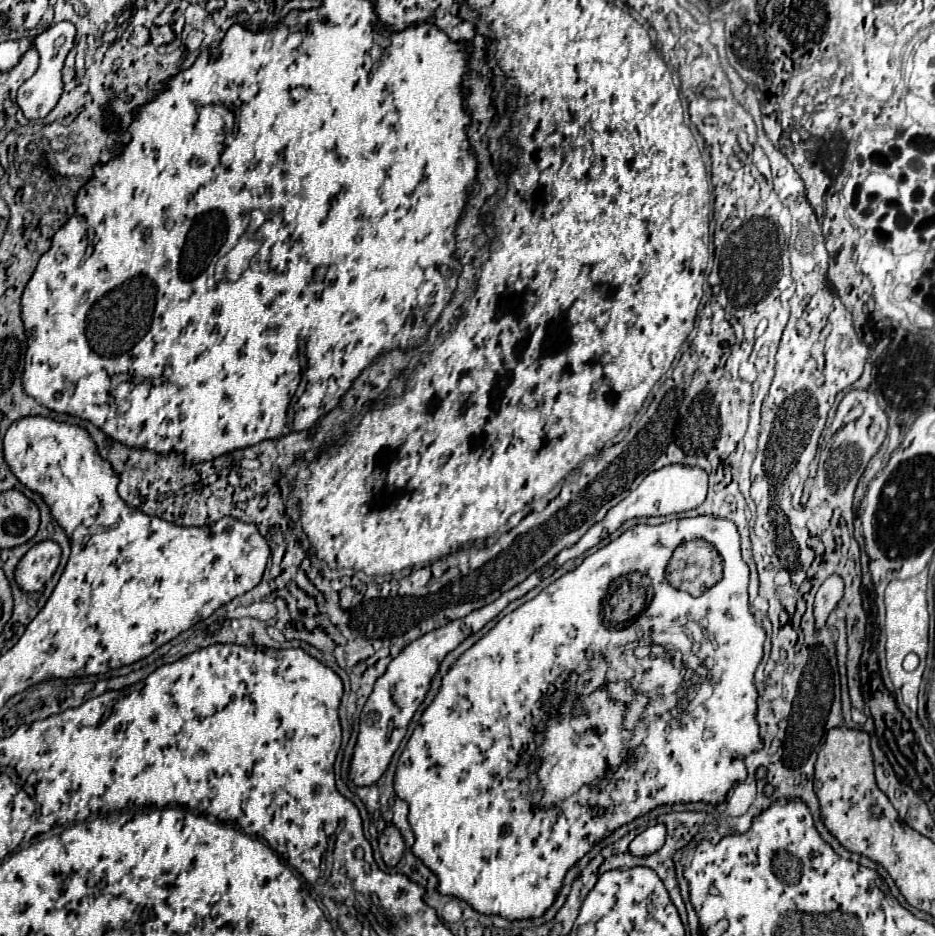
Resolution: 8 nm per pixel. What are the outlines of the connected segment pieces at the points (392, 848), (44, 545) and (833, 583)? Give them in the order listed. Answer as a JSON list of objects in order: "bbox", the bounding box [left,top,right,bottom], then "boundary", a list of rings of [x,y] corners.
[{"bbox":[378,825,404,867],"boundary":[[[388,825],[378,839],[378,847],[380,847],[384,863],[388,867],[396,867],[398,861],[402,859],[402,853],[404,853],[404,839],[394,825]]]},{"bbox":[16,541,62,591],"boundary":[[[42,541],[36,547],[32,547],[16,569],[16,583],[22,587],[22,591],[40,591],[46,581],[52,579],[60,565],[62,549],[54,541]]]},{"bbox":[814,575,844,629],"boundary":[[[830,575],[822,587],[816,593],[816,603],[814,603],[814,617],[816,617],[816,629],[824,627],[828,615],[832,613],[832,609],[838,605],[838,601],[842,599],[844,593],[844,581],[840,575]]]}]

